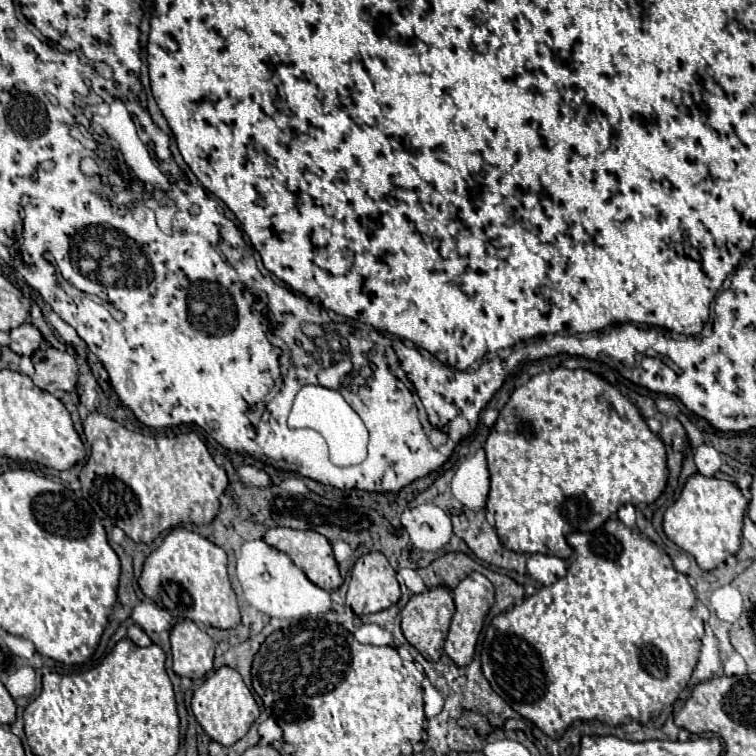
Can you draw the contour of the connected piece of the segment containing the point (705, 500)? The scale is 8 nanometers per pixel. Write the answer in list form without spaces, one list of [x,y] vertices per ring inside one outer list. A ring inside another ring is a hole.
[[[693,474],[687,478],[679,500],[667,508],[663,516],[663,530],[671,542],[695,556],[701,570],[713,570],[717,564],[725,562],[727,556],[737,554],[745,512],[747,500],[733,482]]]

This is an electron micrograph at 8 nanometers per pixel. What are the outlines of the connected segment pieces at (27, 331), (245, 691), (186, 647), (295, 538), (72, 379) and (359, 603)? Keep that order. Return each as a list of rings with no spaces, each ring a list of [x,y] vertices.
[[[27,322],[21,324],[21,326],[17,326],[17,328],[13,328],[9,332],[9,336],[11,336],[9,348],[15,354],[19,354],[19,356],[31,356],[41,346],[41,340],[43,340],[41,332],[35,326],[27,324]]]
[[[229,666],[211,672],[207,680],[193,692],[191,710],[197,722],[203,726],[203,730],[209,734],[209,738],[223,746],[231,746],[237,740],[241,740],[251,728],[251,724],[259,718],[259,706],[251,690],[245,686],[241,674]]]
[[[181,620],[171,630],[173,670],[179,676],[199,680],[213,668],[215,642],[193,620]]]
[[[271,528],[265,532],[265,542],[277,550],[281,550],[283,554],[287,554],[303,572],[305,576],[317,584],[323,590],[335,590],[341,586],[341,574],[337,568],[337,562],[333,558],[333,550],[331,544],[325,536],[321,536],[315,530],[291,530],[291,528]]]
[[[53,346],[45,350],[37,350],[33,356],[33,382],[47,392],[55,390],[71,390],[77,384],[77,362],[69,352],[61,352]]]
[[[369,552],[355,562],[347,590],[347,604],[357,616],[385,610],[399,598],[401,590],[395,570],[381,552]]]

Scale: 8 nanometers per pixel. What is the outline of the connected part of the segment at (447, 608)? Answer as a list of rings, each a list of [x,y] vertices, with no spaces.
[[[439,586],[439,588],[427,590],[423,594],[413,594],[409,598],[409,602],[405,604],[405,608],[401,610],[403,636],[407,638],[407,642],[411,646],[415,646],[421,652],[421,656],[425,660],[435,662],[443,654],[443,644],[445,644],[445,638],[449,632],[449,622],[451,622],[453,614],[455,614],[455,604],[453,604],[453,596],[451,596],[449,588]]]

